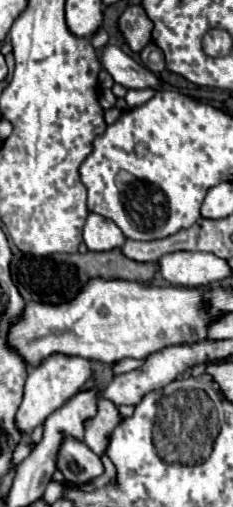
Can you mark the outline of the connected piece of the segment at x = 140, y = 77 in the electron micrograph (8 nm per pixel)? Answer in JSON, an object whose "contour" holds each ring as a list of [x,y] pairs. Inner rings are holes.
{"contour":[[[107,44],[101,52],[101,68],[107,70],[117,84],[125,88],[159,88],[159,80],[145,66],[137,64],[131,56],[127,56],[121,48]]]}

